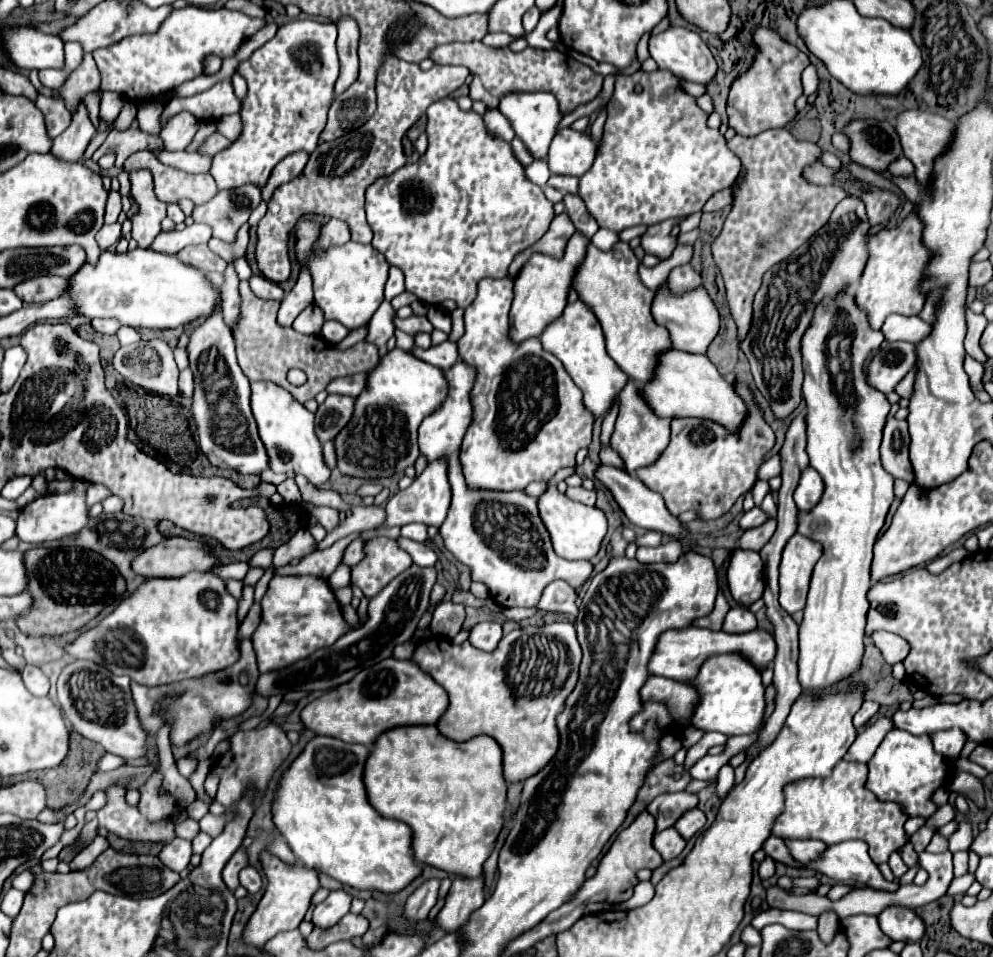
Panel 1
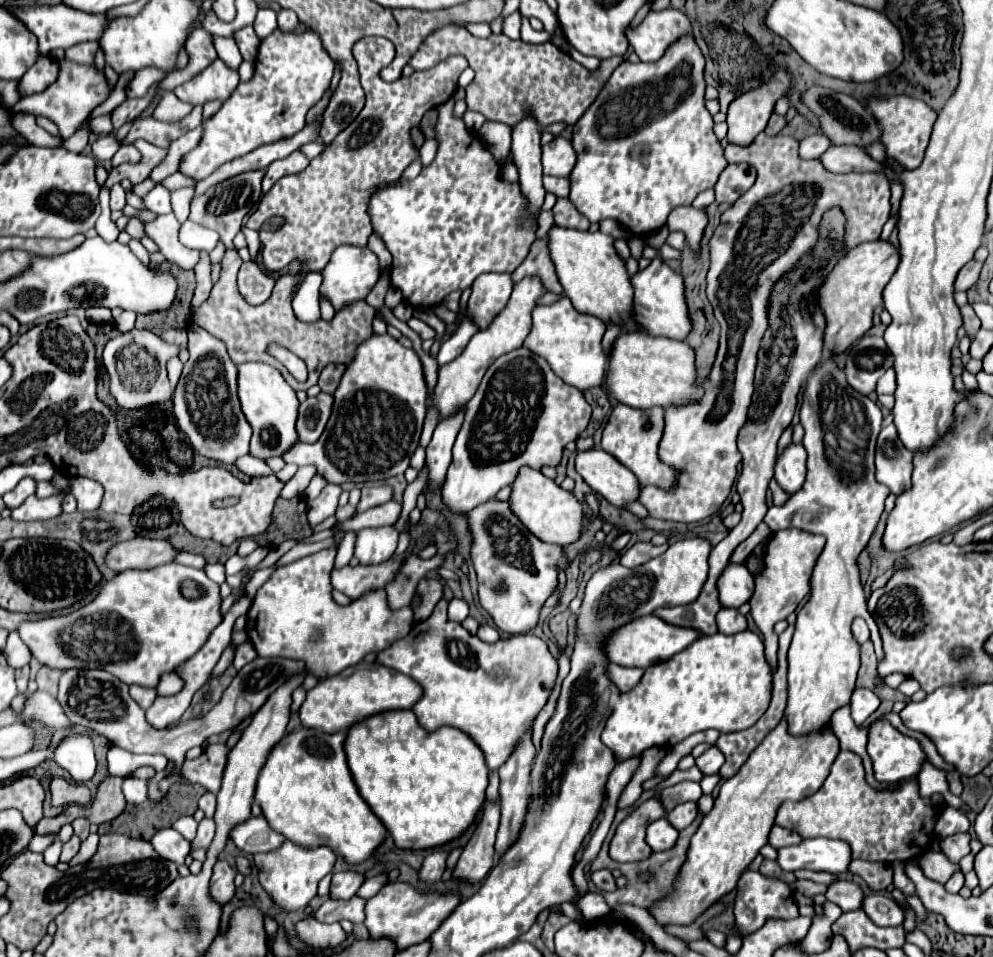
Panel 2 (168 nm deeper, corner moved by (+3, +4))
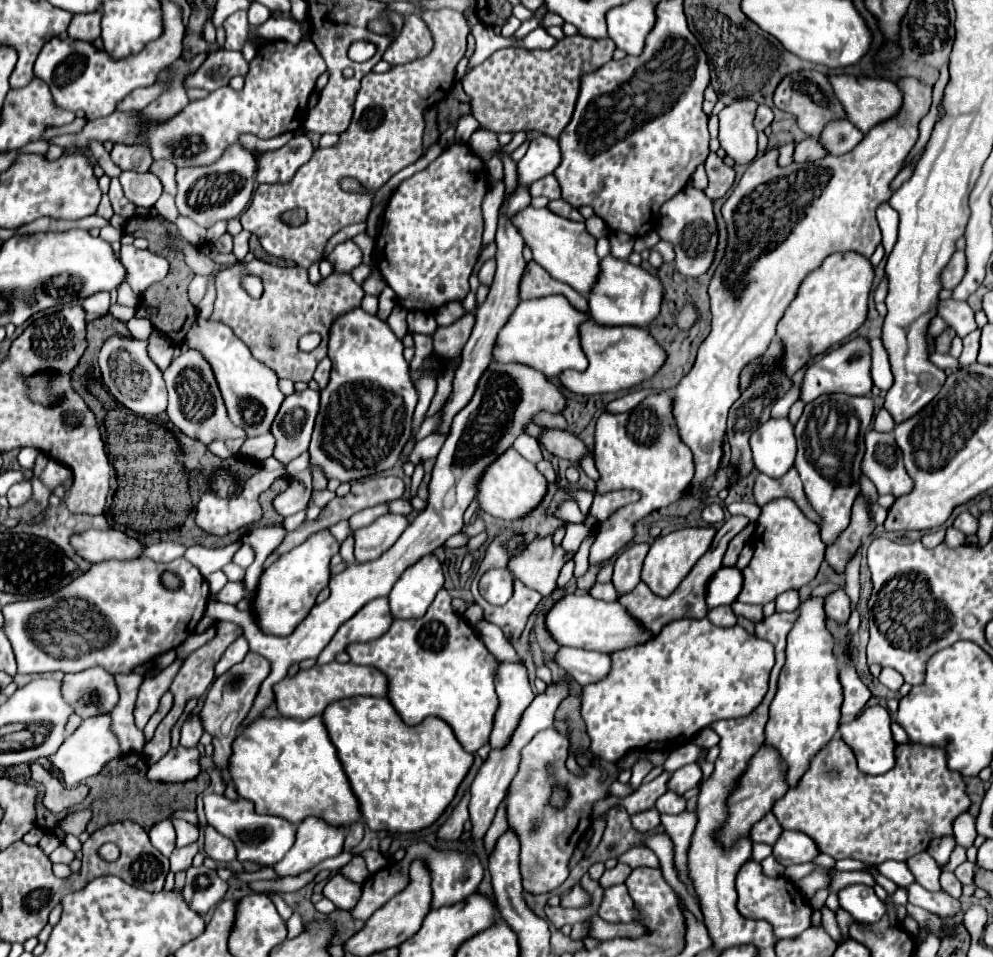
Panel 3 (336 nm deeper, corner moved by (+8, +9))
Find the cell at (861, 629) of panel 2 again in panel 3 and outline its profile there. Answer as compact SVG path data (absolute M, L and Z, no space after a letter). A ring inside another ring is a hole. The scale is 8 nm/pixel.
M836 590L836 592L830 592L826 598L824 598L824 610L826 610L826 616L846 624L846 608L850 608L850 598L846 596L844 590Z

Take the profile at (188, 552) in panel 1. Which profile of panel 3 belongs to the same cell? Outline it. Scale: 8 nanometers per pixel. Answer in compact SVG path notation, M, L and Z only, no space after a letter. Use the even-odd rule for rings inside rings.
M86 530L82 534L72 534L72 548L78 556L88 562L102 560L132 560L142 554L142 544L134 538L128 538L124 532L108 530Z

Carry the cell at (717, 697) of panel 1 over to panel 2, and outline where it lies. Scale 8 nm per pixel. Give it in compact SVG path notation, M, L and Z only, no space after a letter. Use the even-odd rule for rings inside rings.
M741 631L735 635L701 635L691 647L673 655L665 663L651 665L645 669L643 679L635 689L629 693L621 693L621 701L613 709L605 729L603 729L603 743L613 749L617 761L629 759L633 755L643 753L647 747L663 747L671 749L681 743L685 737L705 731L717 729L721 733L743 731L759 721L759 717L767 711L771 699L771 669L763 655L763 641L759 635L751 631Z

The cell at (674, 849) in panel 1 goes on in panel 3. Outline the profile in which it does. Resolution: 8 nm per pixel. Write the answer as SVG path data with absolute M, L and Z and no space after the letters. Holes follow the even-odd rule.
M644 810L644 812L638 812L634 816L630 816L632 820L632 826L638 830L638 832L650 832L654 830L658 824L660 824L660 818L658 818L658 810Z

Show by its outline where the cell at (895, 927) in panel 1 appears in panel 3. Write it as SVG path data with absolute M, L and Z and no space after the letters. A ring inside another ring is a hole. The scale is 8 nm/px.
M850 884L838 890L838 902L840 908L846 910L856 922L872 924L878 922L886 912L886 906L878 900L874 890L864 884Z

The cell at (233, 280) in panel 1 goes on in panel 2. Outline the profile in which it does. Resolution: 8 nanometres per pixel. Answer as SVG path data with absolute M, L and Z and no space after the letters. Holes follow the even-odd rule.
M247 171L241 175L235 175L233 179L227 179L215 187L211 187L203 197L195 199L191 203L191 213L189 219L195 223L201 223L209 229L215 229L221 235L221 243L225 245L225 249L237 249L233 245L235 235L241 229L243 217L259 203L261 199L261 179L263 179L263 171Z

